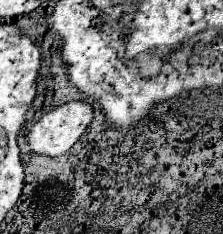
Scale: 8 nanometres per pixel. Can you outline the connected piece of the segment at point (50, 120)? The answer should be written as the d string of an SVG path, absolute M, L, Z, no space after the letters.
M84 101L64 103L44 113L28 131L26 141L36 155L58 157L82 137L86 127L92 123L92 105Z

